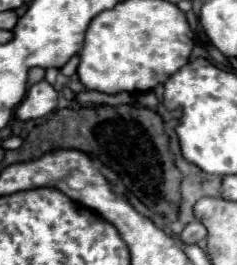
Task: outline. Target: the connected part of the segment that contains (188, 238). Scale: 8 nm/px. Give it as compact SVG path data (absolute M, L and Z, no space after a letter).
M199 220L187 224L185 230L181 232L181 240L187 242L187 244L197 244L197 242L199 242L201 238L205 238L205 236L207 236L207 228L205 228Z

